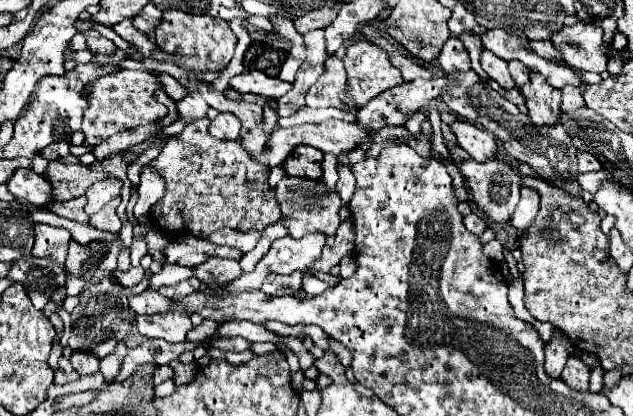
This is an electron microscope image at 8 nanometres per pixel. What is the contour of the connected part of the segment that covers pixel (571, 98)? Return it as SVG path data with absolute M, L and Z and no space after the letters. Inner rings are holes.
M580 81L580 87L564 87L562 89L562 111L570 113L574 109L582 109L586 107L584 99L582 99L582 91L584 91L586 83Z

